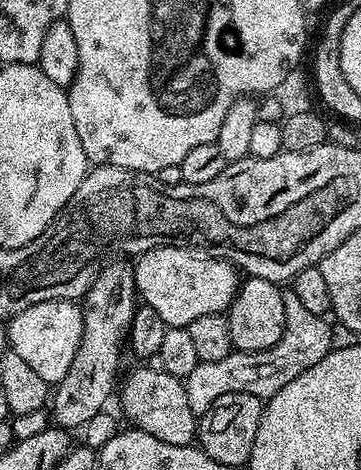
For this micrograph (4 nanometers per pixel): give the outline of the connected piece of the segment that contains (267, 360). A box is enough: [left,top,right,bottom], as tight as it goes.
[185,290,333,414]

